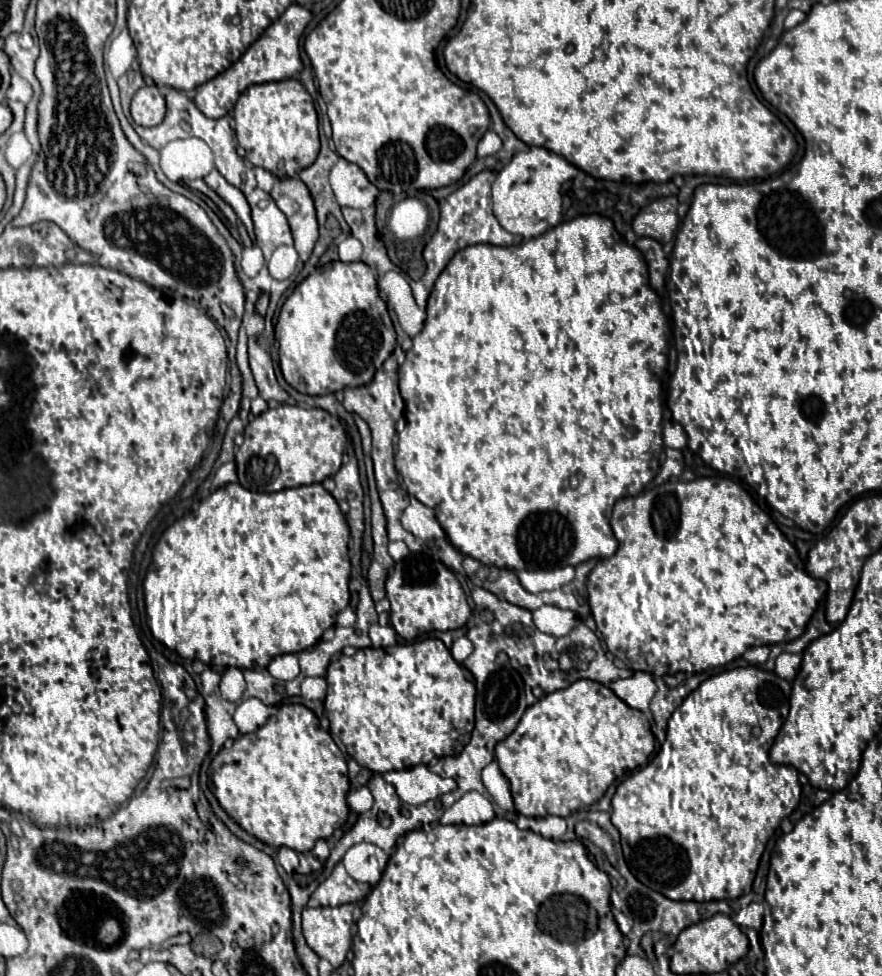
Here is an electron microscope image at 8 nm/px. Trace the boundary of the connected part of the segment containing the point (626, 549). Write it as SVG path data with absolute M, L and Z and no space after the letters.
M715 476L715 478L695 478L695 480L675 480L675 482L665 482L663 486L645 490L637 496L621 498L611 516L611 528L615 532L615 538L619 540L619 548L611 558L603 558L589 574L587 578L587 600L589 608L593 614L593 620L597 624L597 630L601 632L607 650L619 658L629 670L633 672L651 672L653 676L667 676L667 674L693 674L701 672L707 668L723 666L731 662L733 658L739 658L745 654L747 648L753 646L769 646L769 644L781 644L781 642L791 642L799 638L805 632L805 626L815 612L819 600L827 592L827 584L823 580L811 578L805 572L805 566L797 554L797 550L787 542L787 538L781 534L781 530L775 526L775 522L765 514L755 500L745 492L743 486L733 482L731 478L725 476Z

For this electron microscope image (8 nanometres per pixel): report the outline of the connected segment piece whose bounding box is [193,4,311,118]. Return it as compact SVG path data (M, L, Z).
M297 4L289 6L285 10L285 14L277 22L273 22L235 64L231 64L231 68L227 68L219 76L215 76L209 82L195 88L195 96L193 96L195 106L201 112L207 112L207 116L211 116L211 118L227 116L233 110L239 94L247 86L261 84L261 82L287 80L287 78L293 78L295 74L299 74L303 70L303 62L299 56L299 38L305 32L305 26L309 24L309 20L311 20L311 12L307 8L297 6Z

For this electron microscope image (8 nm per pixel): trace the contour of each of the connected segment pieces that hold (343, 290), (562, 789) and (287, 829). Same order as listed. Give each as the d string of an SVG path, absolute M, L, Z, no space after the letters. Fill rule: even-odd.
M337 260L321 266L317 272L307 276L281 306L275 324L275 338L279 342L282 375L301 394L325 396L345 388L369 384L377 368L395 348L395 330L387 304L379 296L376 271L365 262L345 263Z
M577 680L565 690L555 690L529 706L517 728L495 746L499 770L509 780L517 812L527 818L569 816L571 812L597 802L615 782L619 772L631 772L647 764L655 750L653 732L641 710L627 706L615 692L593 680Z
M303 704L279 706L265 726L251 734L235 738L229 748L221 748L211 762L211 770L213 796L217 798L221 808L247 834L273 848L287 846L295 852L309 852L313 850L317 840L331 838L333 832L347 822L349 772L345 756L333 742L331 734L321 728L317 716Z

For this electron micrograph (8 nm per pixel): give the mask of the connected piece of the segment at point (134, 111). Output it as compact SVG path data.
M155 84L143 86L131 100L131 116L139 126L157 126L165 118L165 98Z

